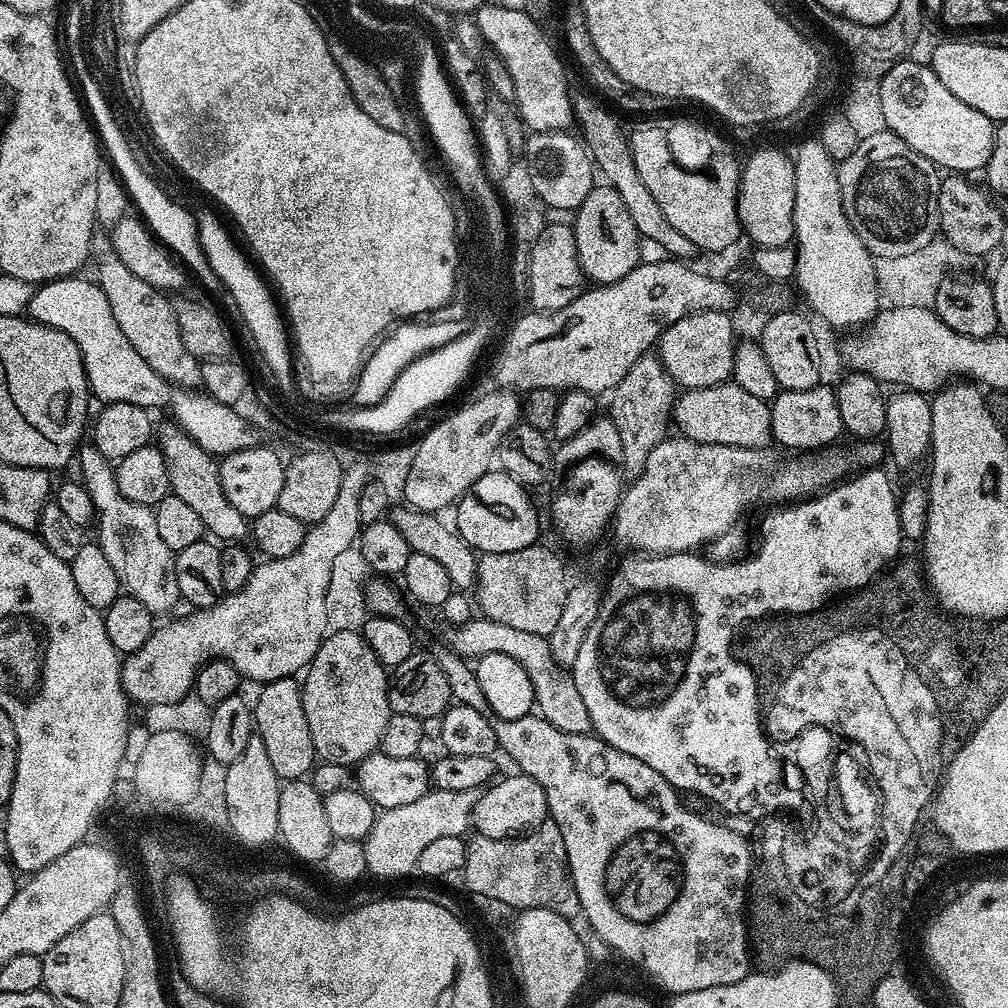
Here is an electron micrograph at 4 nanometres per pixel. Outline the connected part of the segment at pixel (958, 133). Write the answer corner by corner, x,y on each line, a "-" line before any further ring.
905,58
899,60
879,83
887,131
902,138
906,146
925,156
937,169
952,174
973,174
979,168
980,171
987,169
996,137
994,121
974,110
974,106
966,106
962,98
954,98
954,94
942,86
931,66

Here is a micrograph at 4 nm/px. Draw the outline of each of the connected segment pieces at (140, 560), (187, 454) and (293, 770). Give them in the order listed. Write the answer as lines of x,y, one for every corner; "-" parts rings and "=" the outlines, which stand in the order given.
94,446
81,447
78,464
79,460
79,475
96,507
94,528
100,531
98,543
110,566
114,566
114,574
118,574
121,589
127,595
138,598
138,602
154,614
170,611
175,604
181,603
176,558
158,534
155,511
147,504
130,502
130,498
118,490
115,467
=
167,423
161,428
159,425
158,447
164,455
164,461
168,467
168,487
171,495
182,498
182,502
187,502
196,511
198,518
202,518
205,529
217,541
243,541
245,539
243,536
249,535
250,520
238,510
234,510
234,506
230,506
230,498
226,498
226,494
222,490
217,457
213,456
211,452
202,450
202,446
198,446
198,442
194,438
185,434
179,424
=
287,676
281,680
269,680
263,685
260,697
254,700
254,732
262,738
266,745
266,754
274,766
274,774
280,776
281,781
302,780
309,774
312,763
317,763
318,757
314,750
314,742
310,738
310,726
306,726
306,710
302,710
302,687
299,679

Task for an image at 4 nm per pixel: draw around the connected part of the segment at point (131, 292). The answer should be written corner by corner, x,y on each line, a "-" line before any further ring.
97,230
92,233
91,255
94,264
96,260
94,279
106,294
110,310
114,310
114,322
118,322
122,334
126,334
126,342
130,342
130,346
134,346
134,350
142,354
142,359
150,366
150,370
157,372
163,380
169,380
171,384
181,388
199,389
201,361
186,350
173,301
161,289
150,286
150,282
142,282
142,278
136,277
122,263
107,231

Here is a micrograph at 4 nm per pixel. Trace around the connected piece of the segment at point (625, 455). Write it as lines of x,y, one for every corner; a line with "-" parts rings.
645,354
626,370
626,378
612,389
612,412
610,419
618,426
618,438
622,438
622,468
629,477
639,476
650,458
650,450
658,446
669,435
670,415
678,395
677,385
672,383
670,374
664,369
659,355

